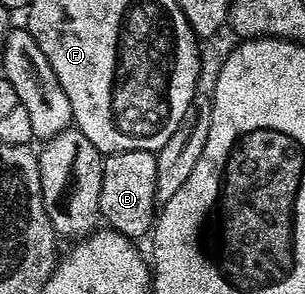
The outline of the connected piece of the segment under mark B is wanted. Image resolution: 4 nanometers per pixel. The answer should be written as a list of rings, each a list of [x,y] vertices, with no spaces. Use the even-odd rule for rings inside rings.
[[[144,150],[109,153],[102,161],[102,181],[100,182],[100,202],[98,211],[115,232],[123,232],[131,238],[139,238],[151,231],[156,219],[156,155]]]

